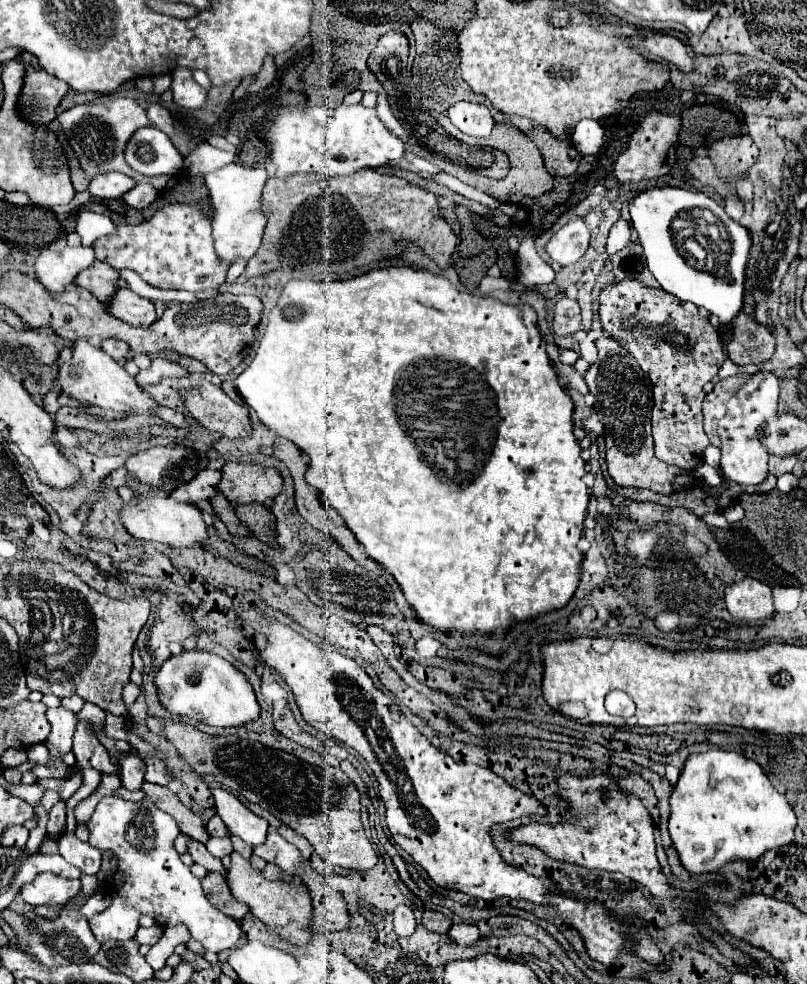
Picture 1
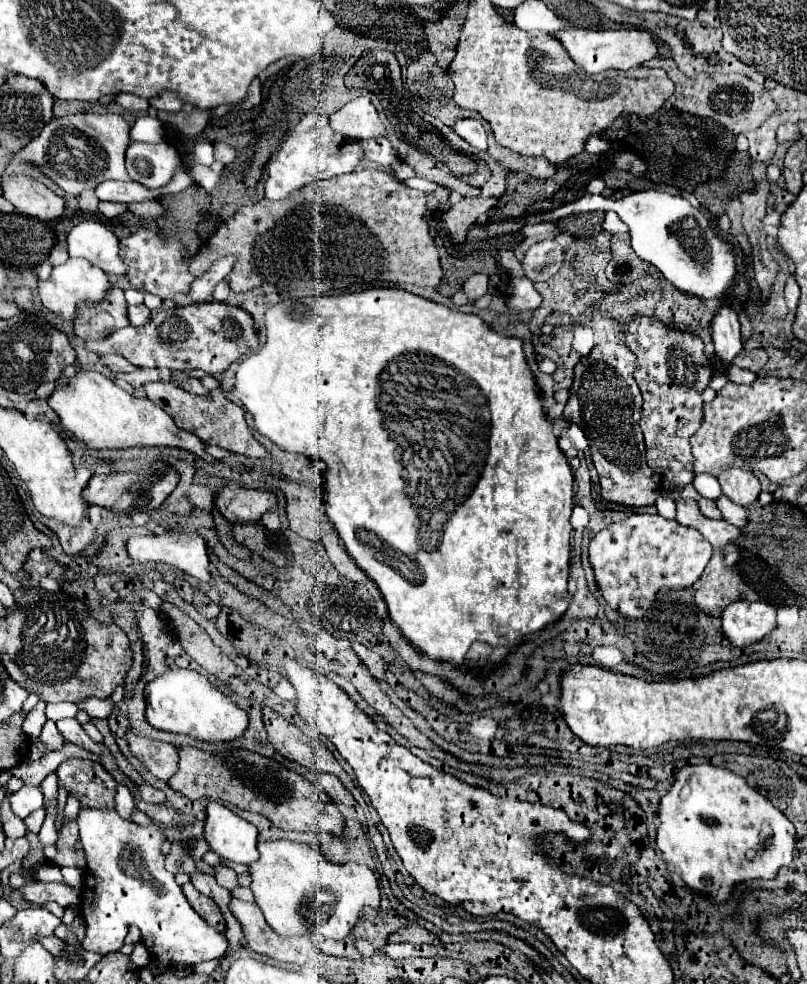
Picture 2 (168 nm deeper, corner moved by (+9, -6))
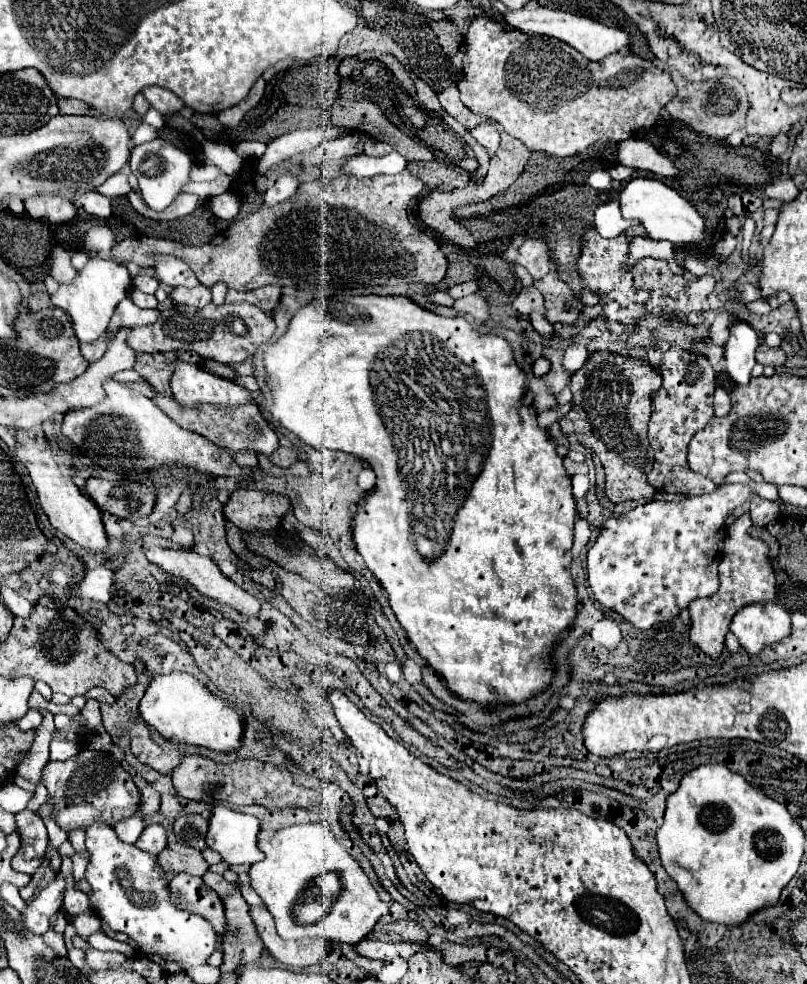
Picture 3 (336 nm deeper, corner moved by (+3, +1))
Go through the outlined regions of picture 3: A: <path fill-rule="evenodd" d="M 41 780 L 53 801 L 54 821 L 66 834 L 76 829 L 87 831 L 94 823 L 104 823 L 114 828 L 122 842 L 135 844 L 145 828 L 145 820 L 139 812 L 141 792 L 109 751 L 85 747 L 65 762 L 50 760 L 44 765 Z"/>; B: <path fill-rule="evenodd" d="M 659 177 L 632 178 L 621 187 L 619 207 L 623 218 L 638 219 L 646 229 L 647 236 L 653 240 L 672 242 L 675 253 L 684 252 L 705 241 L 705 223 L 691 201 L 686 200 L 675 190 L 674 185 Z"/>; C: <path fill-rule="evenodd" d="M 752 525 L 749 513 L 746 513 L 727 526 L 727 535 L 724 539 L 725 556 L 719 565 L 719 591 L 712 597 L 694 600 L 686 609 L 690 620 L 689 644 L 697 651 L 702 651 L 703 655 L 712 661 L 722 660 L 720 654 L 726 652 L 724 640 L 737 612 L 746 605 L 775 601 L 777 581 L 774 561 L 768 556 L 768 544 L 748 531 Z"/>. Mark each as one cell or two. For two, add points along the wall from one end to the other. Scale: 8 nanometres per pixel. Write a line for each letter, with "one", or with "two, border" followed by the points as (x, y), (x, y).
A: two, border (138, 811), (129, 817), (121, 819), (112, 826)
B: one
C: one

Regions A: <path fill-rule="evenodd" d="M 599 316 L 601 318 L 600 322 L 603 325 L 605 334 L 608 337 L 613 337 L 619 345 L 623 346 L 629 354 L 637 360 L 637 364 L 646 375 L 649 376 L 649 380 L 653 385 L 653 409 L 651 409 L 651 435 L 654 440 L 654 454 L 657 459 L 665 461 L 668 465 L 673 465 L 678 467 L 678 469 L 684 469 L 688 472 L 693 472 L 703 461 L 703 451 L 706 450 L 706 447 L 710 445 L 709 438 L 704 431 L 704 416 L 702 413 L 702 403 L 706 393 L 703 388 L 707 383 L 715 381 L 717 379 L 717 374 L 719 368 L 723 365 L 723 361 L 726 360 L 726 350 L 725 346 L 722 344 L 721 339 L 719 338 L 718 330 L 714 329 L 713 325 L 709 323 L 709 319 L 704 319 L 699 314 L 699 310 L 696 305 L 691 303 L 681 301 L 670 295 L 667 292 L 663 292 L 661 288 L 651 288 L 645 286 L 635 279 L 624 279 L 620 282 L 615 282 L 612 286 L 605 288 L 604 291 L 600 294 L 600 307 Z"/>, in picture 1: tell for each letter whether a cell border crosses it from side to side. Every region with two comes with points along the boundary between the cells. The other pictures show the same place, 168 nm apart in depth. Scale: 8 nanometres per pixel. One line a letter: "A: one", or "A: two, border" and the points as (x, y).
A: one

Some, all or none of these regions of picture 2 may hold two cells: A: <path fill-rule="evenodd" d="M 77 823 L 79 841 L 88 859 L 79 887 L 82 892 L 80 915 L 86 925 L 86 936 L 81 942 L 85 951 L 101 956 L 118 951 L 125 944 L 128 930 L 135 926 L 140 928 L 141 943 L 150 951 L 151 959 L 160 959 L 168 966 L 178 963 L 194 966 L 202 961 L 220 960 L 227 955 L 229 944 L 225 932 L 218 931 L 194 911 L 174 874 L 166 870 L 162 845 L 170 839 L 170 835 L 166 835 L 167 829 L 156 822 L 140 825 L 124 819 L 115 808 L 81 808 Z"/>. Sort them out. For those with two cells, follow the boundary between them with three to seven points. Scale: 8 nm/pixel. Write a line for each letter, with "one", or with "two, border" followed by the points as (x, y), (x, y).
A: one

